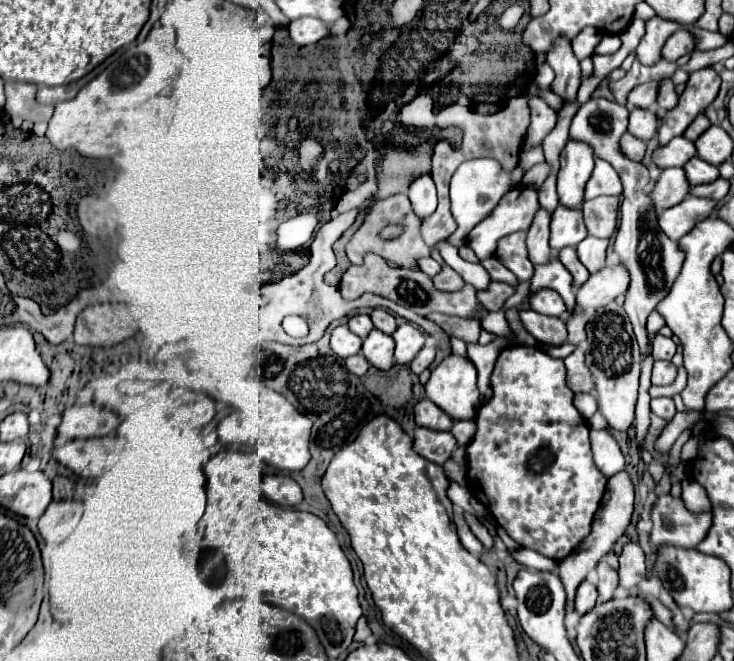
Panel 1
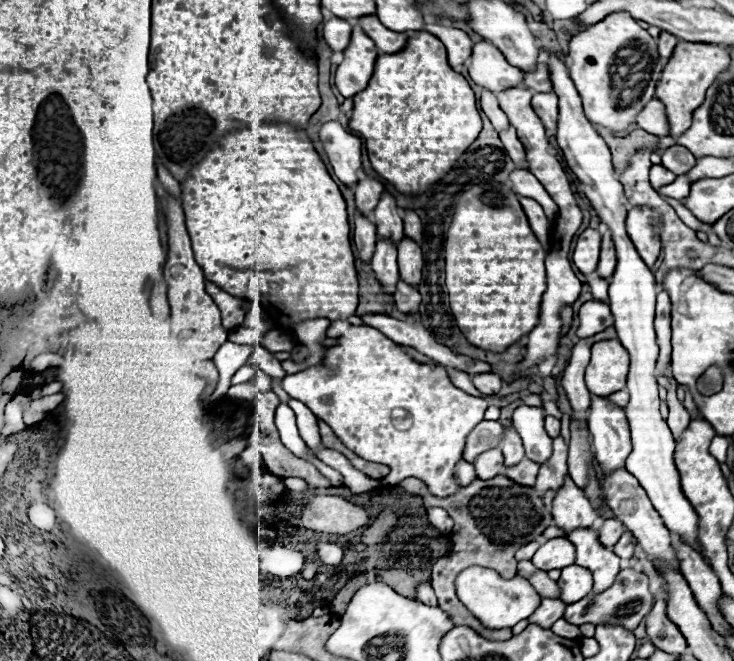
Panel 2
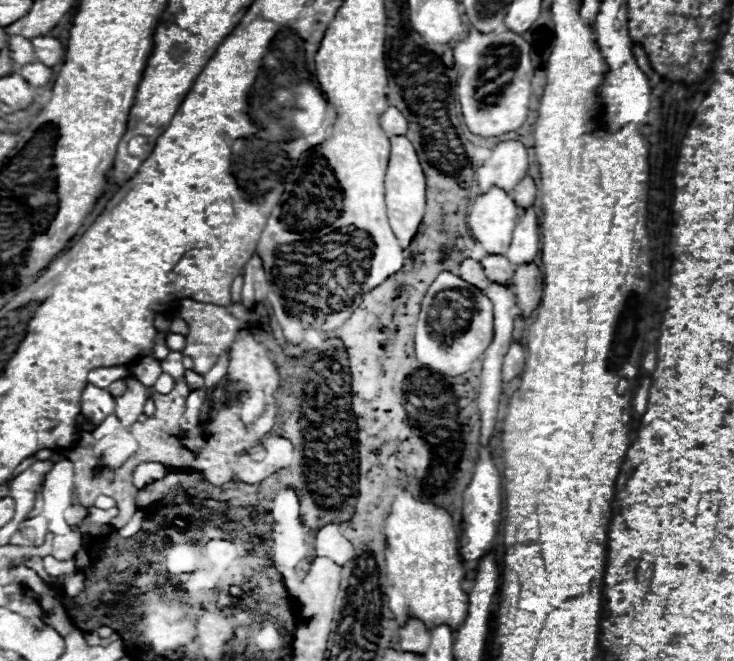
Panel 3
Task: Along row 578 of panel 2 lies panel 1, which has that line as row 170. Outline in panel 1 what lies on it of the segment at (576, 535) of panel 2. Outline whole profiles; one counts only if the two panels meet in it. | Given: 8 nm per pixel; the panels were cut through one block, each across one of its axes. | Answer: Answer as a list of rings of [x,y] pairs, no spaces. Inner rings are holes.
[[[596,160],[594,172],[586,184],[586,200],[596,196],[620,196],[620,194],[622,194],[622,184],[614,168],[604,160]]]

